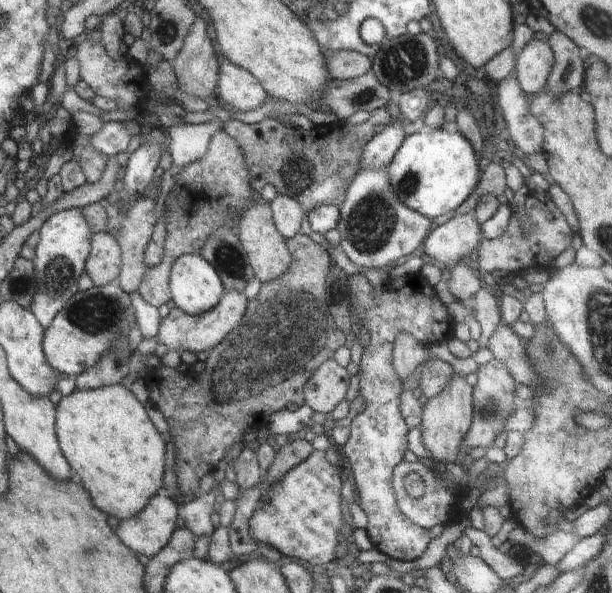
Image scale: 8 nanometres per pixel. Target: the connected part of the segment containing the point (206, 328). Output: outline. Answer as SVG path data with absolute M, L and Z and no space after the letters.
M225 292L220 303L212 310L201 315L190 315L178 307L169 310L168 315L161 319L156 338L169 350L188 352L208 352L226 340L230 331L237 326L245 316L249 300L243 293Z

